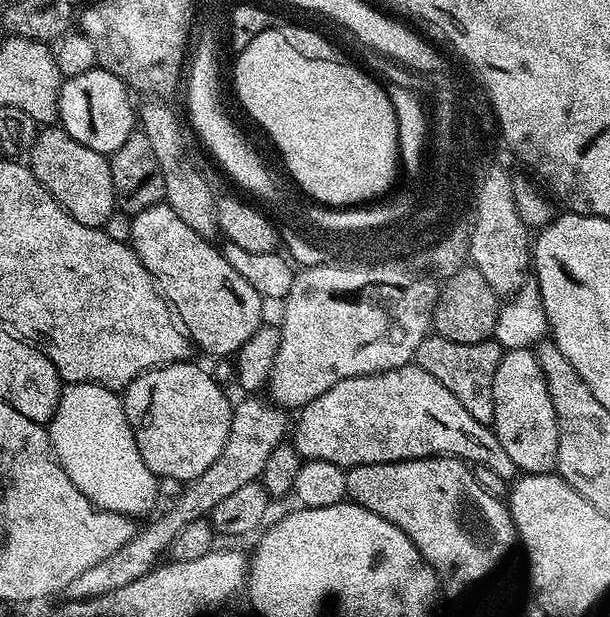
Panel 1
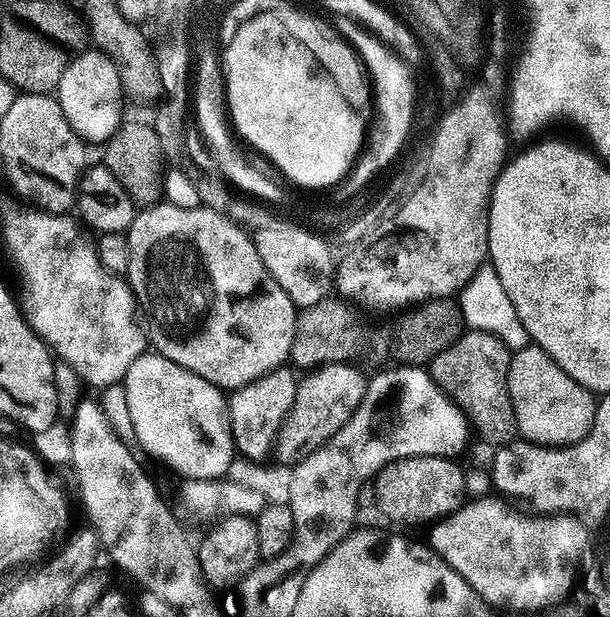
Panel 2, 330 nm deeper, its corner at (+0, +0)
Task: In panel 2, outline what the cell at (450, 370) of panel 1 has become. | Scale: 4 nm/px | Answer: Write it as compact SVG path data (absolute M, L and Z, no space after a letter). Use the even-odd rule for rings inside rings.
M466 330L442 354L435 356L430 365L433 382L460 407L471 431L491 446L511 444L518 436L508 389L511 357L510 349L494 334Z

